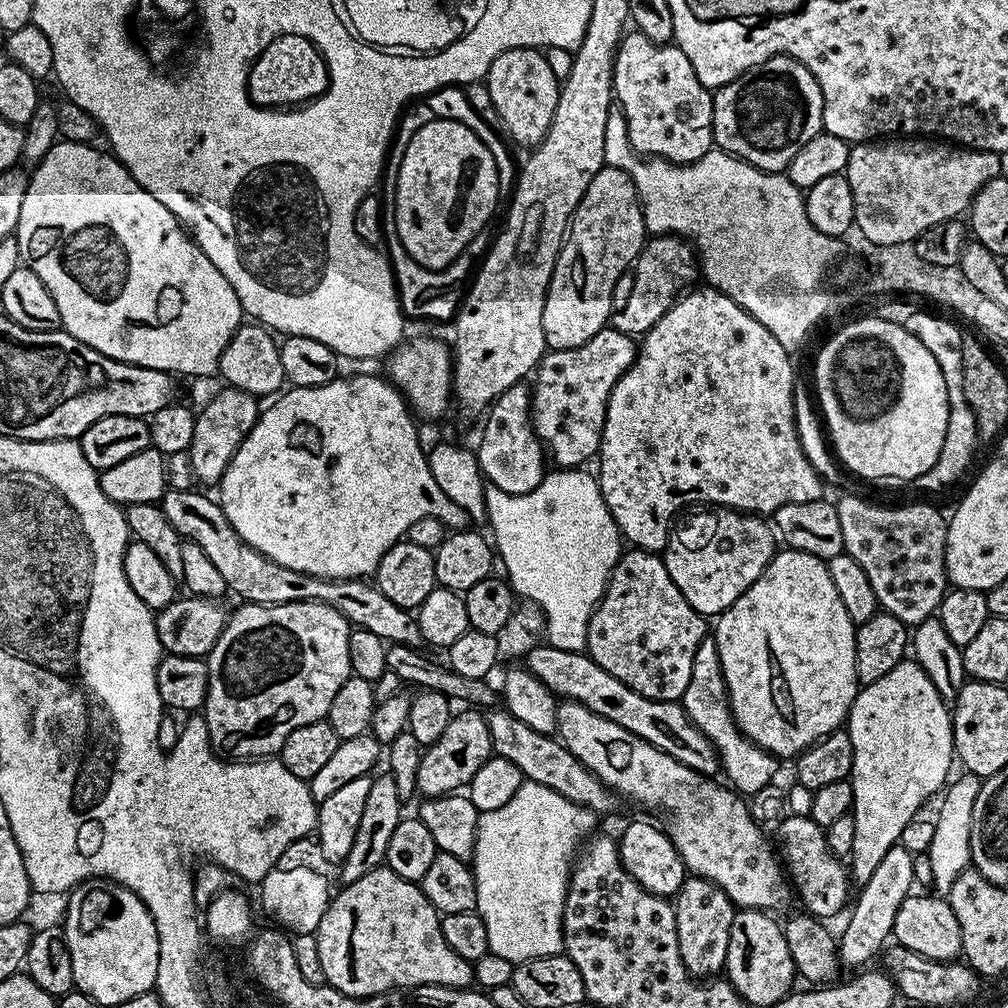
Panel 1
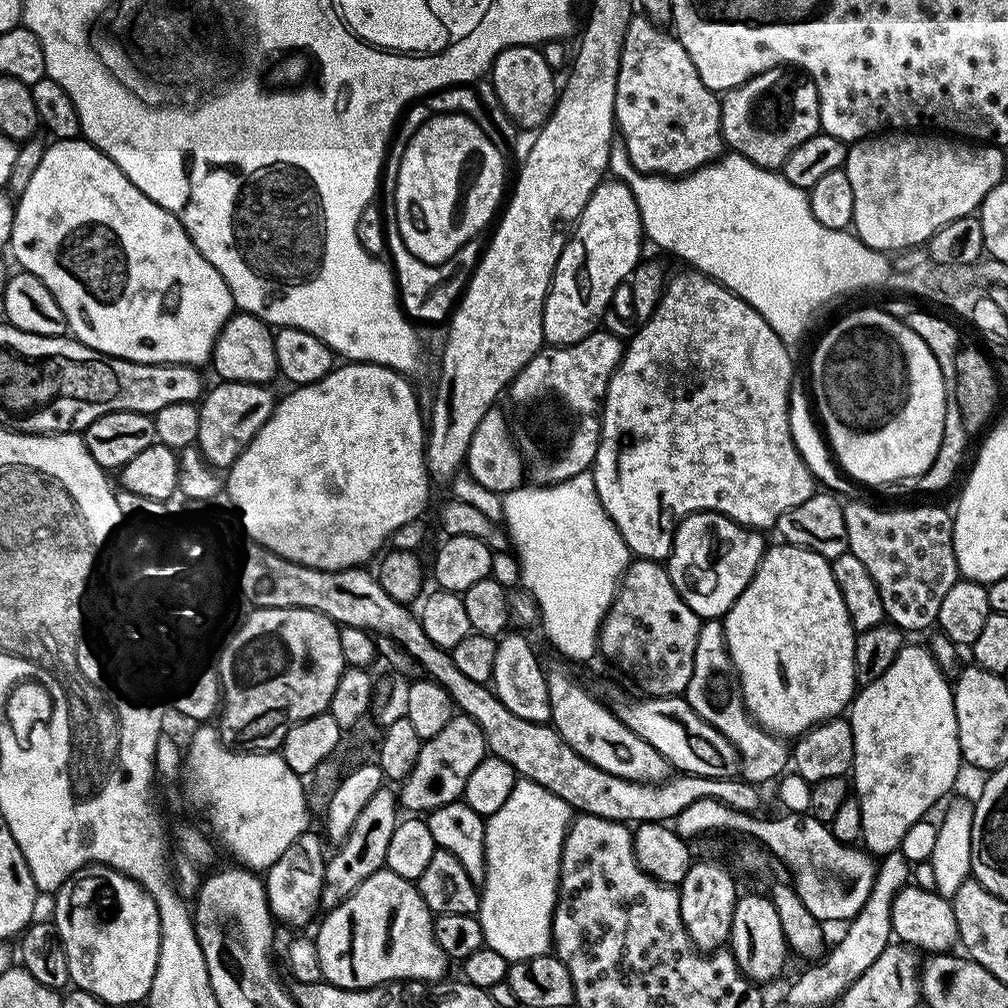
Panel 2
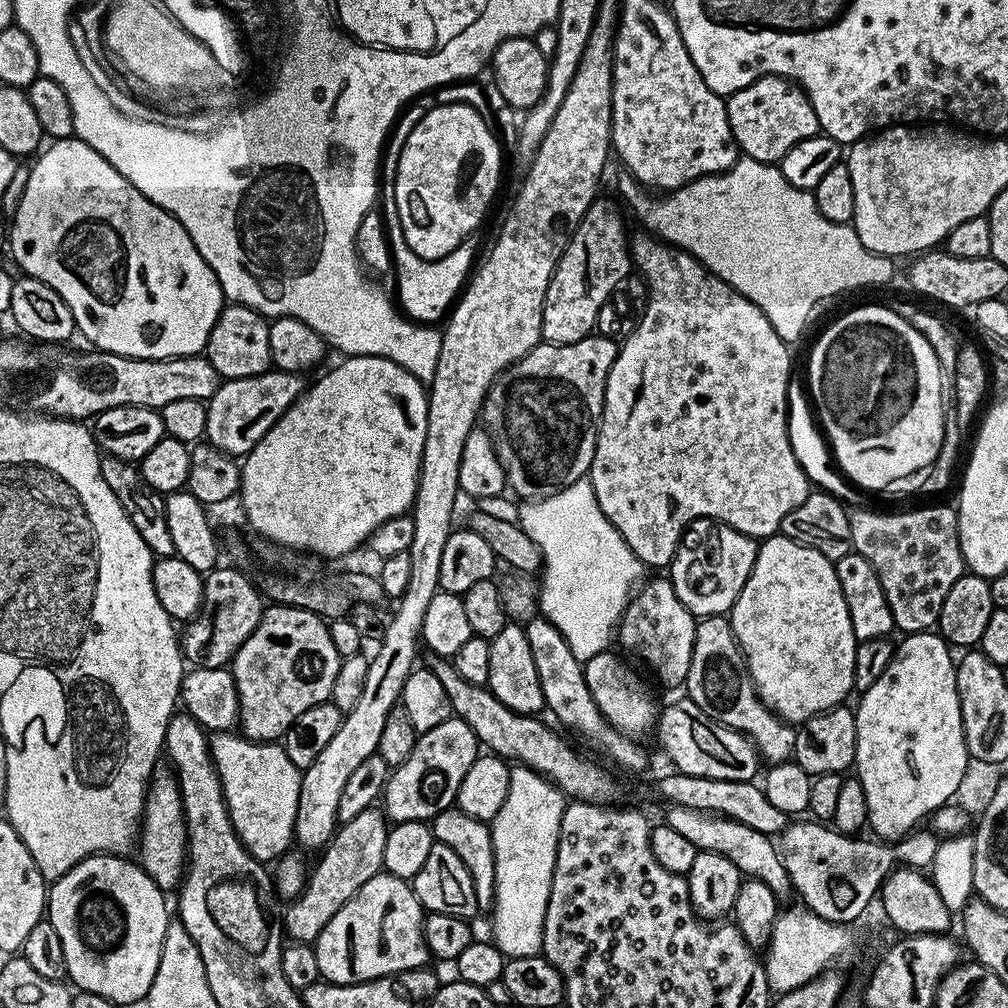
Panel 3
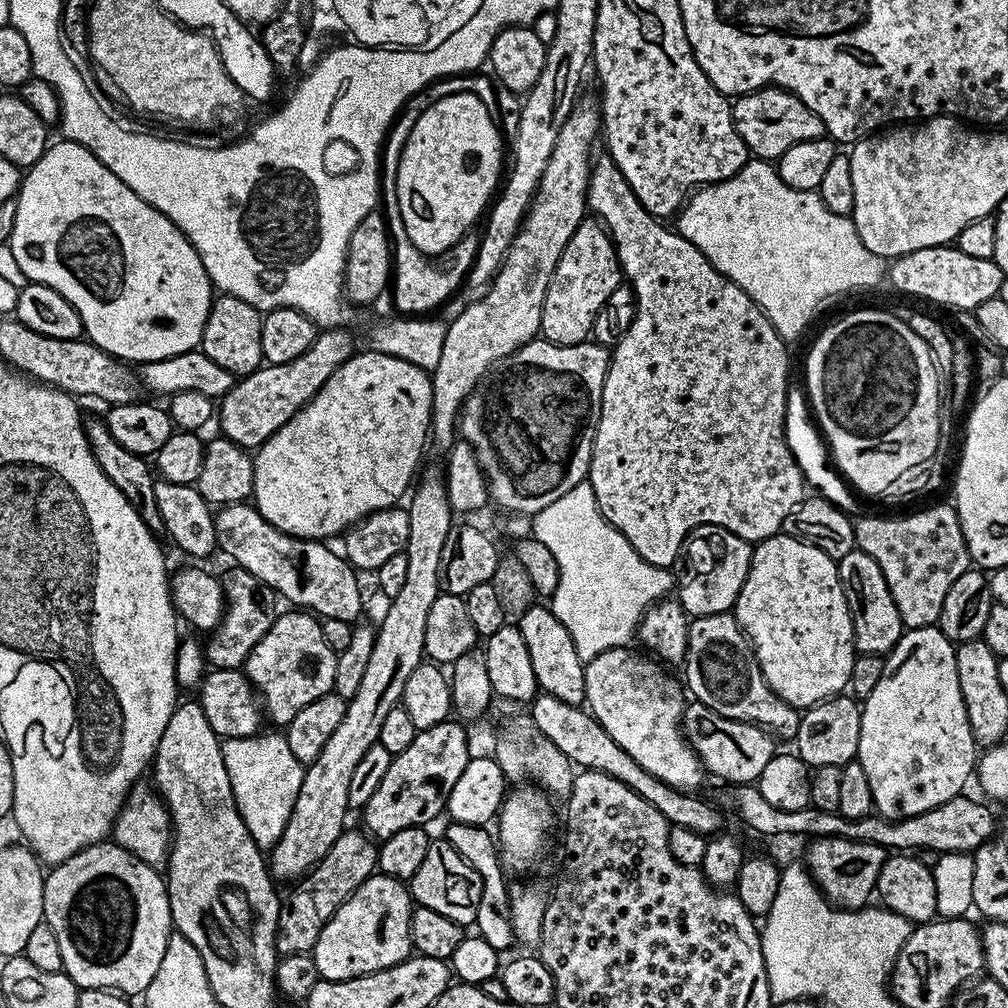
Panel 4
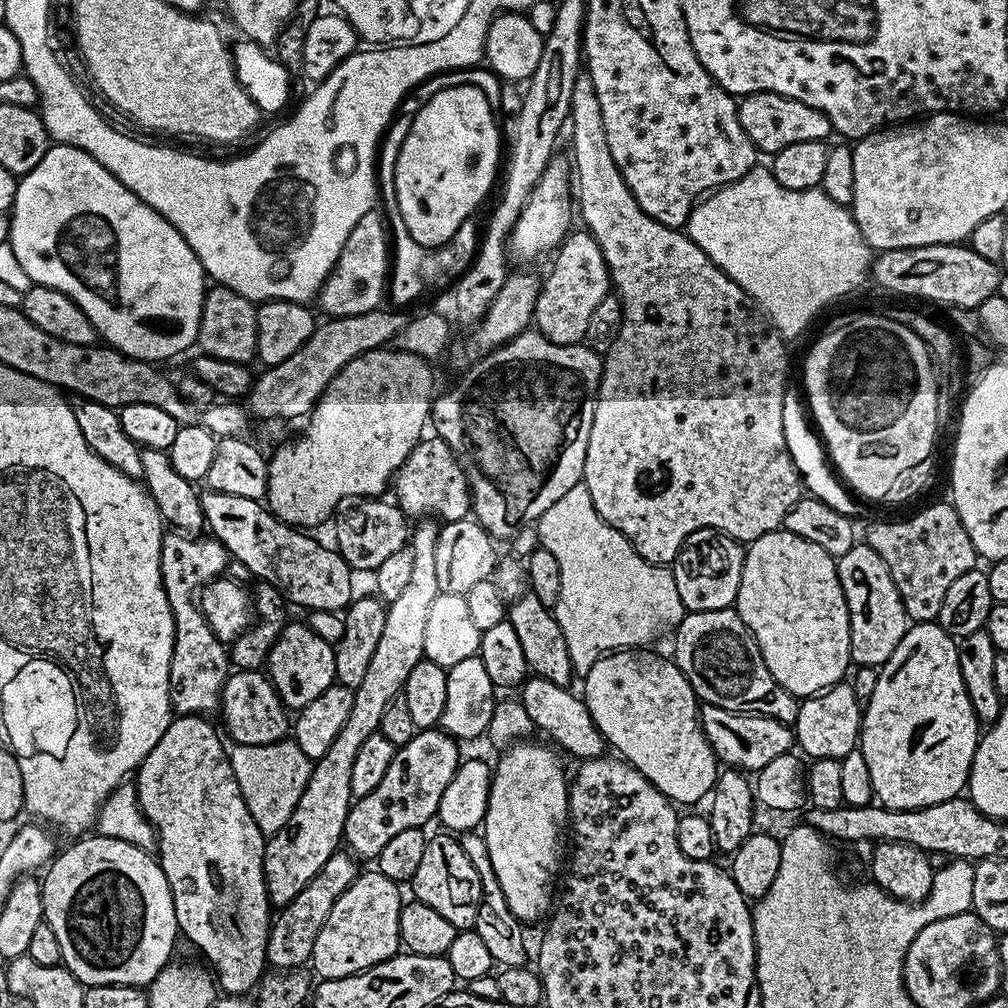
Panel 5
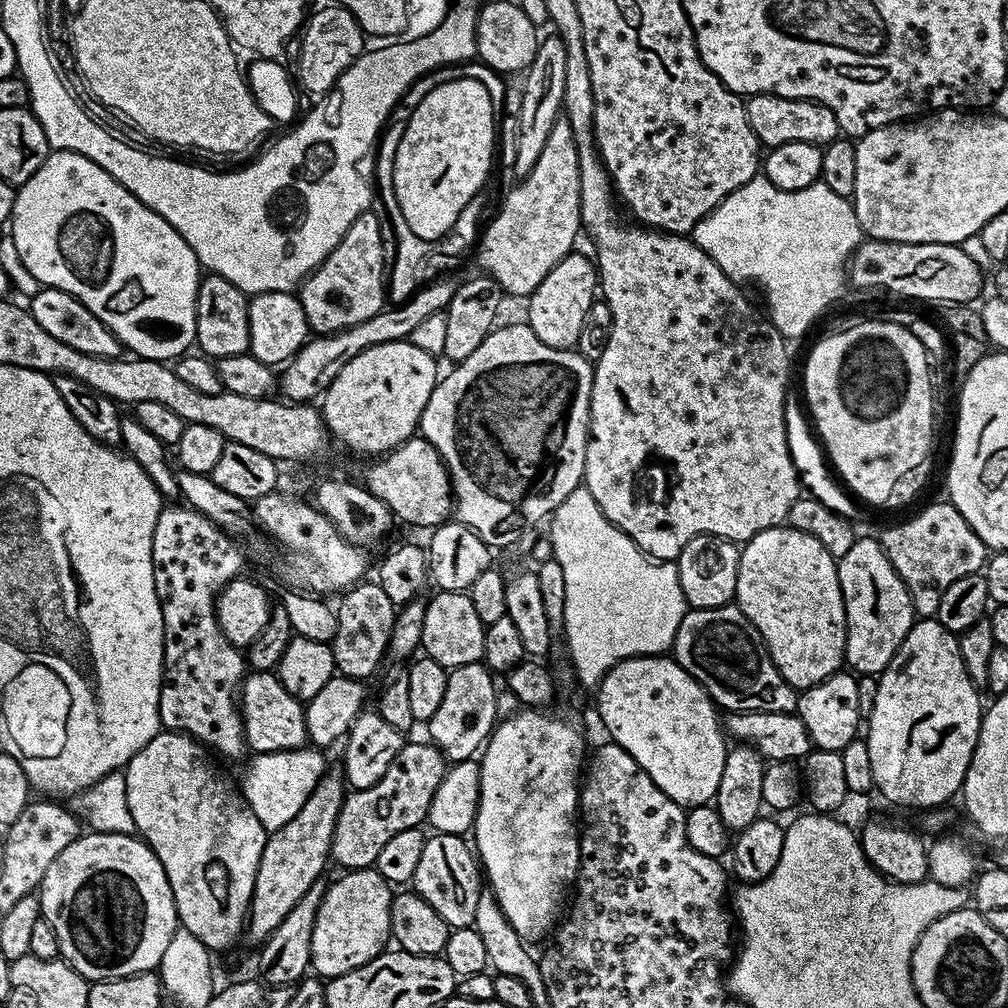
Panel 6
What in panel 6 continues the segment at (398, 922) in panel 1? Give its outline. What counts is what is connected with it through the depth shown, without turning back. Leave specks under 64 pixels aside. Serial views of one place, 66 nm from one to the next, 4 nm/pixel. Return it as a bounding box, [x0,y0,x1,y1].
[312,867,394,978]

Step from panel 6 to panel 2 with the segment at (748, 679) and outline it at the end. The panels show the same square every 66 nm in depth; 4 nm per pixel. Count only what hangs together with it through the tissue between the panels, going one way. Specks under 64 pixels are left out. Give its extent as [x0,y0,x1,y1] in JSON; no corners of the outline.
[682,618,789,786]

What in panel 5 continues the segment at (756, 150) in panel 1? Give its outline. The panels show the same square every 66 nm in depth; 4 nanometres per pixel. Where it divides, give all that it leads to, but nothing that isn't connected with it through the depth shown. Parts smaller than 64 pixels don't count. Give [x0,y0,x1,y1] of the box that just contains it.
[738,92,833,154]

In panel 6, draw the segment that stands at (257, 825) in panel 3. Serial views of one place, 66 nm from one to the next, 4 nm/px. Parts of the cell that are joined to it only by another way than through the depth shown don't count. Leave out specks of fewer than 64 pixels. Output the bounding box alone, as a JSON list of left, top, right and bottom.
[242,747,326,830]

